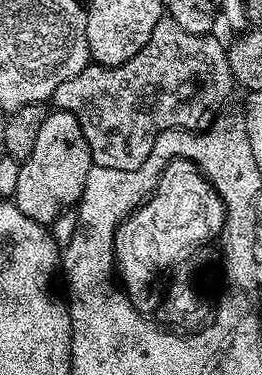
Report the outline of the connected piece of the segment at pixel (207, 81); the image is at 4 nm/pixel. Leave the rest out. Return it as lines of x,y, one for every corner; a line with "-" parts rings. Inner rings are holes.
163,19
155,27
155,31
151,31
151,39
147,43
147,47
143,47
143,51
139,51
131,59
127,59
127,63
122,65
98,65
90,63
86,65
85,70
79,75
75,75
71,79
67,79
63,83
59,83
59,87
55,87
51,101
57,109
65,109
71,115
75,115
75,119
79,119
79,127
83,127
83,135
87,139
87,147
93,156
93,163
99,167
115,167
116,169
134,169
139,167
139,163
143,163
143,159
147,159
147,155
151,155
151,147
155,143
155,139
163,131
168,129
188,129
190,131
200,130
202,127
208,126
212,122
215,115
222,112
225,100
229,97
229,92
235,89
233,73
229,70
229,58
227,56
226,46
220,45
216,41
216,36
191,35
191,31
183,31
183,27
179,27
179,23

